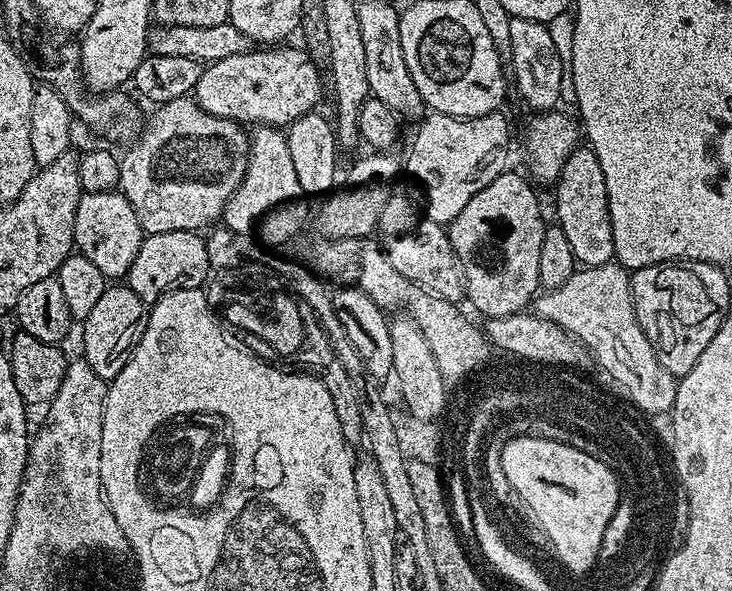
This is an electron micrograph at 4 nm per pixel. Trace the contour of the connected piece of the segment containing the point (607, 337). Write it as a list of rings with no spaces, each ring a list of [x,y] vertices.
[[[615,262],[597,268],[581,267],[572,275],[570,282],[566,282],[566,286],[545,291],[543,295],[535,301],[535,315],[556,323],[579,340],[587,348],[591,359],[596,359],[605,368],[604,372],[607,375],[613,376],[628,387],[644,408],[659,411],[668,407],[669,400],[676,397],[677,381],[660,365],[642,326],[638,326],[638,318],[632,305],[632,278],[629,269]]]

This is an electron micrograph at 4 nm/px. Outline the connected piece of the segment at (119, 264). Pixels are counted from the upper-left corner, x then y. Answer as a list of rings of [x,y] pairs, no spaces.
[[[117,190],[114,192],[84,192],[78,202],[78,210],[74,218],[74,248],[79,255],[90,258],[94,266],[109,281],[116,282],[121,278],[127,277],[128,271],[134,266],[134,260],[138,258],[138,252],[145,238],[144,227],[138,222],[138,214],[130,206],[130,202],[124,196],[123,192]]]

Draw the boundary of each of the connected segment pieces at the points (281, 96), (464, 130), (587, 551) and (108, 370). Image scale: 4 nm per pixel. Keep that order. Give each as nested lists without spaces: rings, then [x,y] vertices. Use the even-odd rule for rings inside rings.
[[[282,49],[249,50],[207,65],[201,71],[198,86],[192,93],[196,103],[215,117],[224,117],[246,126],[253,123],[252,125],[286,128],[306,113],[315,111],[322,98],[322,72],[308,60],[304,49]]]
[[[498,111],[462,120],[458,116],[432,112],[423,117],[421,128],[412,140],[408,160],[406,156],[406,172],[420,187],[420,196],[424,199],[422,212],[427,219],[451,225],[458,214],[466,210],[478,190],[509,171],[508,147],[512,144],[512,132],[504,115],[503,111]]]
[[[520,434],[516,438],[517,440],[510,441],[498,452],[501,466],[506,472],[513,493],[519,498],[527,498],[531,508],[536,508],[538,520],[544,523],[547,532],[552,532],[563,561],[573,564],[580,571],[591,573],[592,567],[595,569],[598,564],[597,556],[602,546],[602,538],[606,534],[606,526],[620,504],[621,485],[617,475],[603,462],[590,458],[590,454],[574,450],[573,445],[552,441],[545,436]]]
[[[116,282],[105,287],[102,298],[94,310],[82,321],[84,328],[84,352],[82,359],[88,363],[90,370],[98,374],[105,382],[111,382],[126,366],[128,359],[134,354],[138,342],[142,342],[142,334],[146,334],[150,308],[123,283]]]

